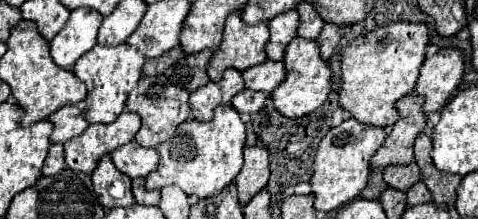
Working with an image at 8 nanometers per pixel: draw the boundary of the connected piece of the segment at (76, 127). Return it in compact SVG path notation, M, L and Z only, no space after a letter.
M76 105L58 109L54 115L48 117L48 121L54 123L54 131L50 135L52 143L64 143L64 141L68 141L72 137L78 137L88 127L84 111L80 107L76 107Z

